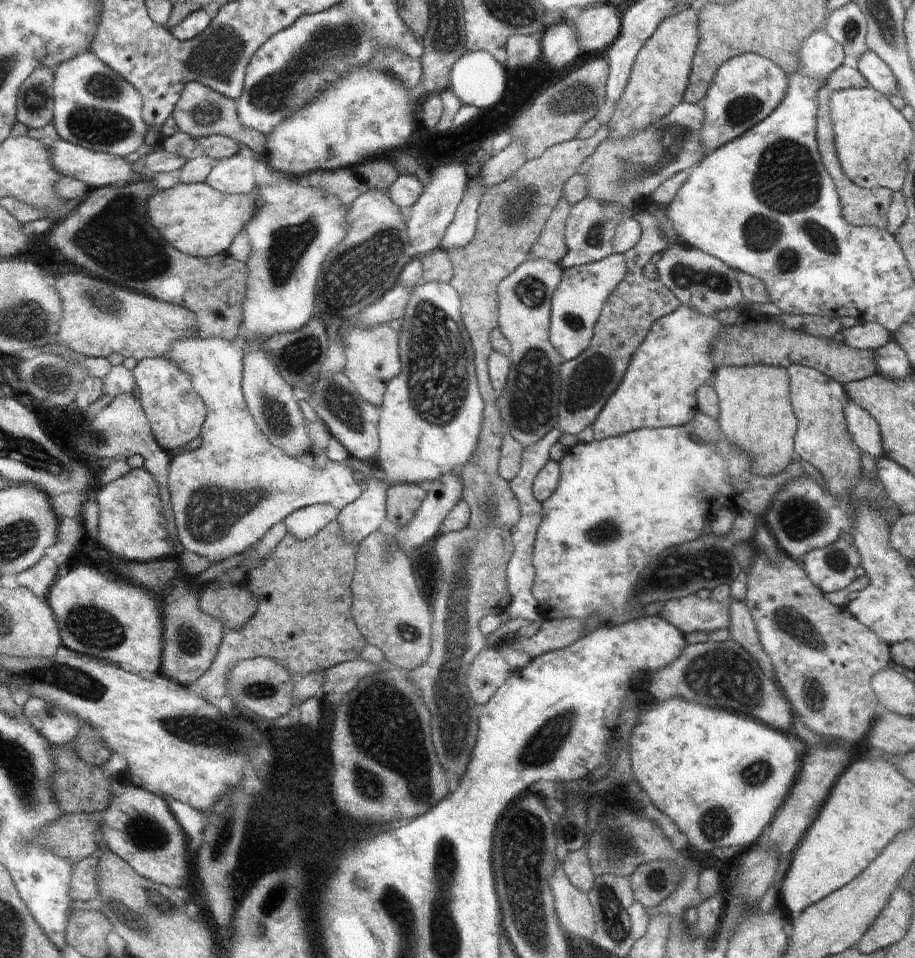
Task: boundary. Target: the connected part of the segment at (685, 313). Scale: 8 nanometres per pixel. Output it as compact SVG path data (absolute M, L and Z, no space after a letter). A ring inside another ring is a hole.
M681 304L674 312L655 320L650 333L634 352L622 382L591 424L596 441L641 428L675 427L696 416L696 391L715 374L712 346L722 334L722 323Z

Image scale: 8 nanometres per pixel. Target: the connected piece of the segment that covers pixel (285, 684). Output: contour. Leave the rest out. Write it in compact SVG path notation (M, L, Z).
M266 657L240 660L227 674L226 695L259 721L269 720L271 724L277 718L294 713L296 680L293 680L288 670L282 664L278 664L276 660Z

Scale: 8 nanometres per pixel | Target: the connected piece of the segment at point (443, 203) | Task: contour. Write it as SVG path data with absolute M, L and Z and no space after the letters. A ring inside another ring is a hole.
M462 162L447 163L430 171L430 178L424 185L423 193L416 200L416 204L407 211L408 238L418 257L440 249L440 242L442 242L448 226L454 220L458 205L466 194L471 176L472 174L466 172L466 164L462 164Z

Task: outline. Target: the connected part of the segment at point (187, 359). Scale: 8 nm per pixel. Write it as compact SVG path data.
M197 336L195 339L172 342L172 344L170 344L168 354L164 354L163 358L168 358L168 360L176 362L176 364L178 364L178 366L180 366L180 368L188 374L188 378L190 378L190 382L192 382L194 390L196 390L196 392L198 392L198 396L202 398L202 402L204 402L207 410L204 424L202 424L202 428L200 428L200 434L198 436L201 437L201 446L194 450L188 450L188 452L182 452L182 454L176 454L176 456L172 458L172 463L169 464L168 490L170 491L170 500L174 513L176 532L182 549L194 552L194 554L198 554L200 558L206 558L206 560L208 560L208 562L212 562L212 564L218 564L218 562L222 562L222 560L226 560L226 558L230 558L230 556L243 554L243 552L248 550L252 544L256 544L256 542L262 540L262 538L264 538L264 534L266 534L266 532L268 532L274 524L282 522L286 516L292 514L292 512L298 509L306 506L312 506L314 504L330 504L330 506L334 506L334 508L341 510L341 508L344 508L347 504L354 502L362 494L365 487L361 482L363 474L358 473L356 470L352 470L352 468L348 469L345 462L335 463L329 460L324 468L309 465L307 463L301 463L296 458L286 456L286 454L284 454L278 446L270 444L270 442L268 442L268 438L266 438L266 436L258 430L258 426L254 424L254 420L252 416L250 416L242 390L242 372L244 370L244 351L242 345L239 345L238 343L233 344L223 338L212 337L200 339Z

